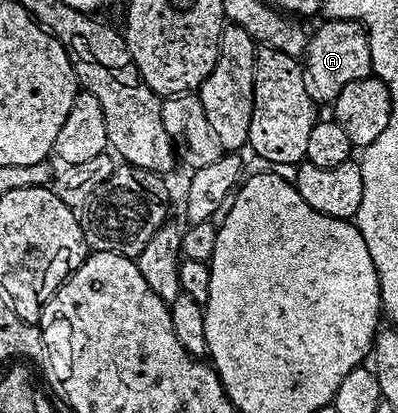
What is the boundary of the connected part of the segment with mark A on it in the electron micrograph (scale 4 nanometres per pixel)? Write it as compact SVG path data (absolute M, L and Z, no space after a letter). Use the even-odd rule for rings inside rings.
M326 19L323 22L306 43L305 69L313 94L320 101L331 102L348 82L372 75L373 63L368 33L358 21Z

